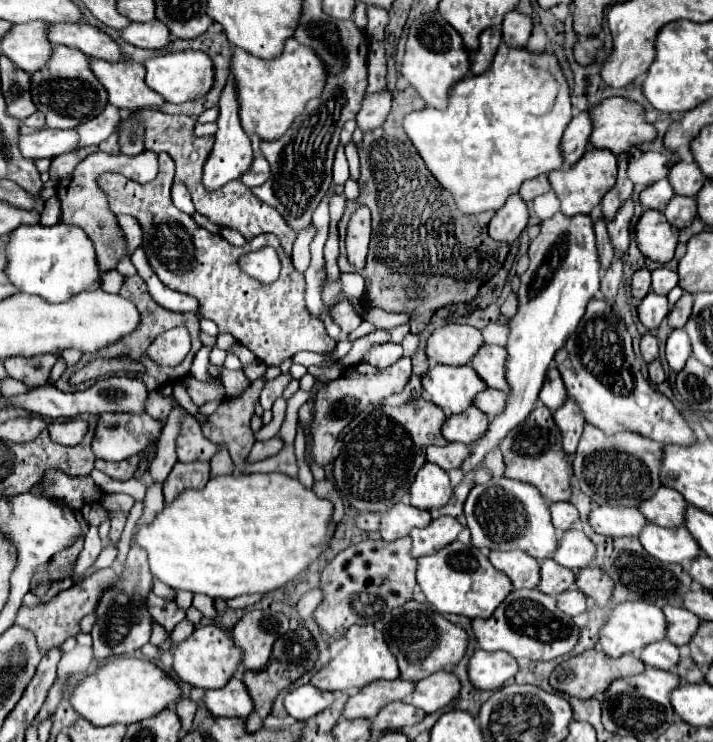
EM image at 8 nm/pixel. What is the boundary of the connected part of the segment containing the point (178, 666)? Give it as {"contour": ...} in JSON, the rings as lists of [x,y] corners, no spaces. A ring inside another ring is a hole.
{"contour":[[[216,624],[196,628],[190,634],[190,638],[172,646],[172,656],[174,656],[172,668],[178,674],[178,678],[182,682],[188,682],[190,686],[202,688],[202,690],[222,688],[226,684],[226,680],[230,680],[232,672],[238,668],[238,660],[240,660],[240,652],[234,648],[230,634]]]}

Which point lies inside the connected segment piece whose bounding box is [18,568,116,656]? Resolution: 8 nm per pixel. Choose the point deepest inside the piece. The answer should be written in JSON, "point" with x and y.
{"point":[58,619]}

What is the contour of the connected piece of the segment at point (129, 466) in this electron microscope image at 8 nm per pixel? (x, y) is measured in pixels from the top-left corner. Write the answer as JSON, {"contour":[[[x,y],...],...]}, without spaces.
{"contour":[[[132,456],[130,460],[124,460],[124,462],[104,462],[104,460],[96,460],[96,468],[102,470],[104,474],[108,474],[110,478],[128,480],[128,478],[134,476],[134,472],[138,468],[138,456]]]}

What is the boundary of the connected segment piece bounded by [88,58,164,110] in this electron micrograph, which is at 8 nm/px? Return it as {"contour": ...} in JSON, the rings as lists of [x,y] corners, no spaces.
{"contour":[[[90,58],[90,70],[100,80],[100,84],[108,92],[108,102],[116,108],[124,110],[138,110],[148,106],[162,104],[162,96],[154,90],[146,88],[144,82],[144,66],[132,60],[122,62],[108,62]]]}

